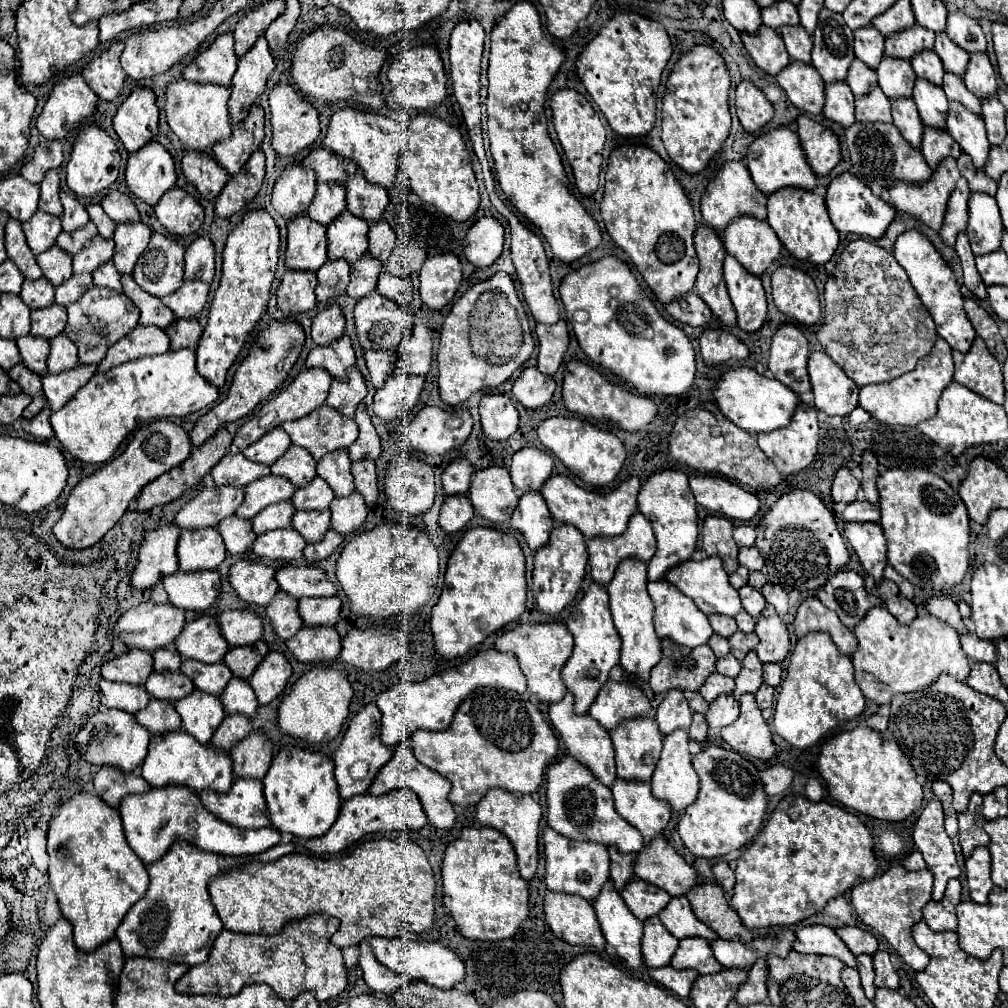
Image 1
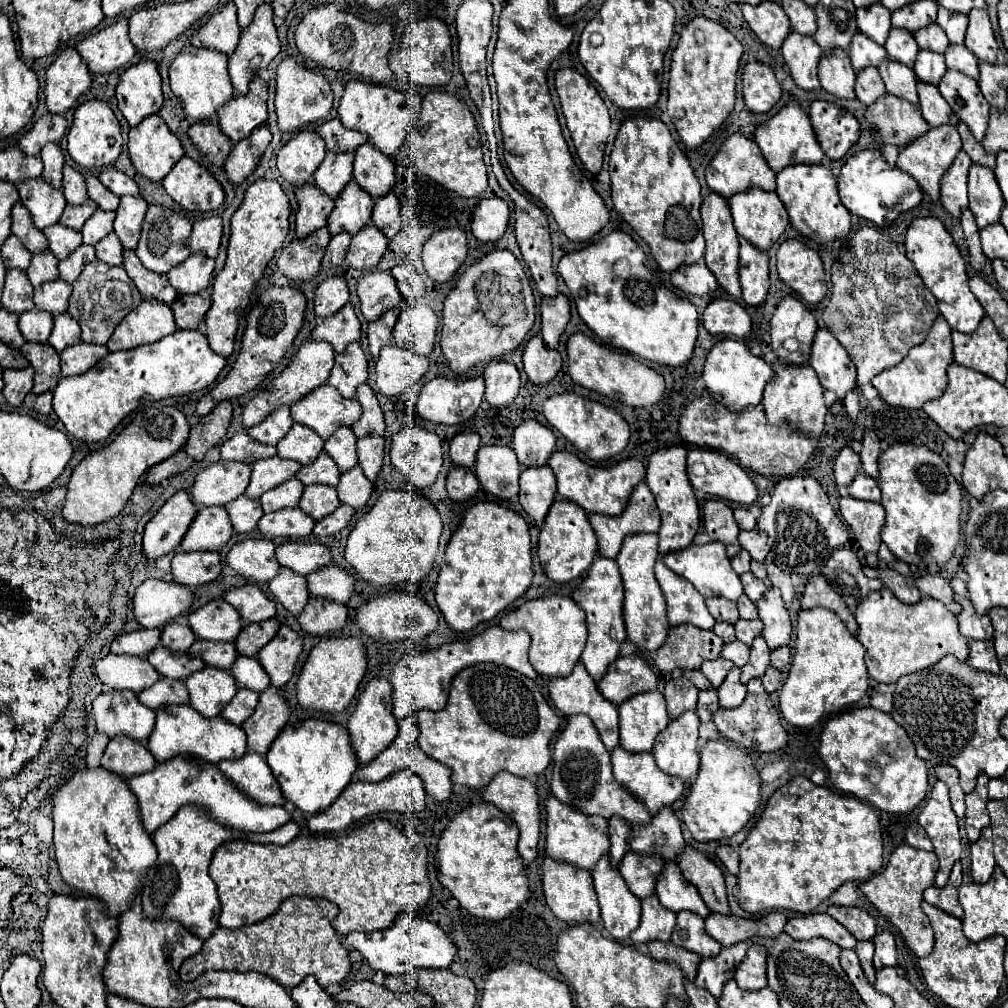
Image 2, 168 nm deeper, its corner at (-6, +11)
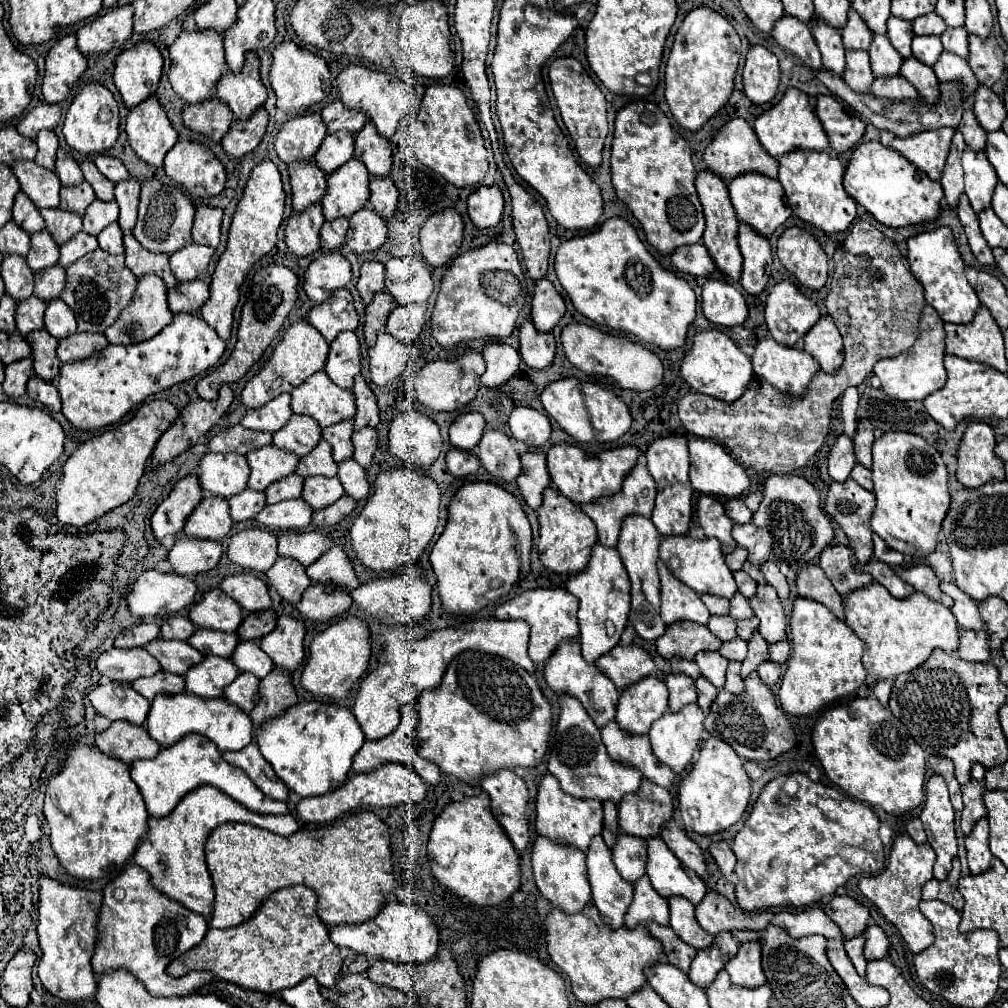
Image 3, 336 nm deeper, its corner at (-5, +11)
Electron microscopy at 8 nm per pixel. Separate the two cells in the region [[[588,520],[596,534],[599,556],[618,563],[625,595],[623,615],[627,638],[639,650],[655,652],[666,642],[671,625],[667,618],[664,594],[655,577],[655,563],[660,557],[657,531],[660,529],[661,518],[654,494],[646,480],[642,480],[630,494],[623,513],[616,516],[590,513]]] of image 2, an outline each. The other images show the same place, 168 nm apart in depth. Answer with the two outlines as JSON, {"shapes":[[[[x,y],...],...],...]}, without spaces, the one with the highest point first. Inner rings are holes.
{"shapes":[[[[646,480],[640,481],[633,489],[623,513],[616,516],[590,513],[588,514],[588,520],[590,520],[592,529],[594,529],[596,534],[599,556],[607,557],[607,559],[611,560],[615,560],[615,557],[618,556],[622,541],[625,540],[626,536],[633,533],[657,533],[661,525],[660,513],[657,509],[655,497],[649,485],[646,484]]],[[[633,533],[622,541],[620,552],[615,557],[624,587],[623,615],[627,638],[639,650],[655,652],[666,642],[671,629],[667,618],[664,594],[655,577],[655,563],[658,560],[659,537],[657,533]]]]}

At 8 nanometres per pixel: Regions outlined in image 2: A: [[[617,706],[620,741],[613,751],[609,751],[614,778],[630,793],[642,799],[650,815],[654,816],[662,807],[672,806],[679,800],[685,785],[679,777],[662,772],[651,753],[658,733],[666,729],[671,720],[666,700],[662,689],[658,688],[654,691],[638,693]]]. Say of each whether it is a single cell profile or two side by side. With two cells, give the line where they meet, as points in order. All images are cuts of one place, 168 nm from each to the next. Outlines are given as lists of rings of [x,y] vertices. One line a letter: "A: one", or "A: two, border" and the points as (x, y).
A: two, border (618, 744), (629, 752), (650, 752)

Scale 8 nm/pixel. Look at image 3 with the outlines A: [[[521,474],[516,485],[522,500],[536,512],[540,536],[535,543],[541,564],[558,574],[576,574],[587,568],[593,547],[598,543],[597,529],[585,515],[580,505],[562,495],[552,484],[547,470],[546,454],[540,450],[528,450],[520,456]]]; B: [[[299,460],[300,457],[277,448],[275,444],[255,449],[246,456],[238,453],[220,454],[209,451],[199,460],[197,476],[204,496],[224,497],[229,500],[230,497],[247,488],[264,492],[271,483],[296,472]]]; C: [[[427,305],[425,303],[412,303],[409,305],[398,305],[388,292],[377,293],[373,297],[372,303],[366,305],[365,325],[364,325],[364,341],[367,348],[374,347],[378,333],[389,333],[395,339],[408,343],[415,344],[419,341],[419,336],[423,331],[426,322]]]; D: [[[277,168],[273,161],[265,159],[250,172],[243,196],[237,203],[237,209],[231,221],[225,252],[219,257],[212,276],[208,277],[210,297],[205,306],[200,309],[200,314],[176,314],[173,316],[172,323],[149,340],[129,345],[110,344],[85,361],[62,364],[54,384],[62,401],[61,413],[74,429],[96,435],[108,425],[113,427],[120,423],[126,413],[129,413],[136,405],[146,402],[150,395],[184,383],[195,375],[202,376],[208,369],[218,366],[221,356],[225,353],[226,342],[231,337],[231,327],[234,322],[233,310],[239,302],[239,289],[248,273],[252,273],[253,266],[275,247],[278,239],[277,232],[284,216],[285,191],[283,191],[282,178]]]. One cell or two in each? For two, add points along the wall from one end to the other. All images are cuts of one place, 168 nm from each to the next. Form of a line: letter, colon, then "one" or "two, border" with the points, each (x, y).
A: two, border (552, 485), (542, 493), (542, 503), (536, 512)
B: two, border (246, 456), (245, 458), (250, 469), (247, 480), (248, 487)
C: two, border (398, 306), (386, 318), (386, 331)
D: two, border (200, 314), (213, 329), (225, 342)

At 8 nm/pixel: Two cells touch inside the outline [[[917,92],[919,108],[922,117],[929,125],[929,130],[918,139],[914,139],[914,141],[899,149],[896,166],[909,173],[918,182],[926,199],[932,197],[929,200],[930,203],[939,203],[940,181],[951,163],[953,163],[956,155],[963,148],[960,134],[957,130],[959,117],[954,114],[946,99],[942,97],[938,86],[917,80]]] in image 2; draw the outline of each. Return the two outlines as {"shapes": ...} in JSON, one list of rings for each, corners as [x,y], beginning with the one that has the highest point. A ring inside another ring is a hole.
{"shapes":[[[[917,80],[919,108],[929,128],[941,125],[958,126],[959,117],[954,114],[938,86]]],[[[941,125],[931,127],[918,139],[914,139],[914,141],[899,149],[896,166],[909,173],[918,182],[926,199],[932,197],[929,200],[930,203],[939,203],[940,181],[962,148],[957,126]]]]}

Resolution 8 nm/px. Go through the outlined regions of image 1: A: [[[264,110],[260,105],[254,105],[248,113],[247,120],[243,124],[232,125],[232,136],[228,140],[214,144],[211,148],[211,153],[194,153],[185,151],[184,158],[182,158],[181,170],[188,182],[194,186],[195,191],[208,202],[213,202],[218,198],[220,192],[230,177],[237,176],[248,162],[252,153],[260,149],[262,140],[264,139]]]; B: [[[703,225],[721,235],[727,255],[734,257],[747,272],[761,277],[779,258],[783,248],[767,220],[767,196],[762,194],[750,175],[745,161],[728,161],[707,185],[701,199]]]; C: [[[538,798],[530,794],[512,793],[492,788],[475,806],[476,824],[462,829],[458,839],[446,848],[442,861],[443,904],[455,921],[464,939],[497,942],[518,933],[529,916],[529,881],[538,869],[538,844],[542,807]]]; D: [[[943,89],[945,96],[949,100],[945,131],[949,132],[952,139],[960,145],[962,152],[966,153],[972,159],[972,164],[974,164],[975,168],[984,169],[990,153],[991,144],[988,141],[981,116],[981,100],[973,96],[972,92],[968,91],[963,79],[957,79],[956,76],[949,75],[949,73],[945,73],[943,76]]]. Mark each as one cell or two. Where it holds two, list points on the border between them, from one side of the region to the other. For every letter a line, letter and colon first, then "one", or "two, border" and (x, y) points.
A: two, border (211, 153), (212, 158), (230, 176)
B: two, border (764, 221), (743, 216), (736, 219), (722, 235)
C: two, border (477, 825), (494, 827), (507, 838), (516, 855), (517, 869), (528, 881)
D: two, border (949, 103), (959, 103), (981, 118)

